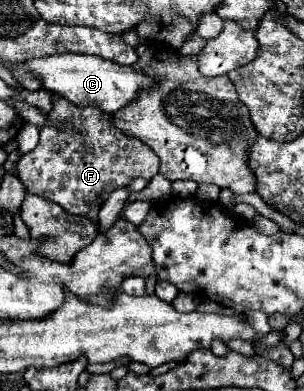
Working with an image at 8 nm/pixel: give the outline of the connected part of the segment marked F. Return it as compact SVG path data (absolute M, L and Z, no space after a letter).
M56 96L52 102L52 118L68 118L68 122L80 130L80 136L70 134L70 130L64 134L64 130L52 130L50 126L40 128L38 146L24 154L16 164L18 178L28 192L60 204L68 214L86 216L98 224L98 212L108 196L134 178L154 178L158 174L160 160L140 140L116 130L108 114L96 108L80 110Z

